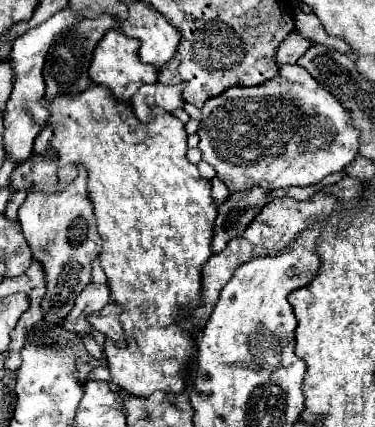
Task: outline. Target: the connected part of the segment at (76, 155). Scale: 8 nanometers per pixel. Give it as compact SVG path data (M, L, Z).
M95 83L77 95L59 95L53 101L45 101L45 107L49 111L45 125L53 129L49 145L57 153L59 189L73 181L77 163L87 169L87 191L95 211L97 231L103 239L99 263L109 279L107 285L111 299L123 307L121 323L127 347L114 346L110 338L105 340L111 381L137 397L149 397L153 391L165 391L169 393L169 399L173 399L173 393L183 393L187 389L185 371L191 363L195 363L195 339L177 325L175 317L181 313L181 307L195 309L201 301L201 269L211 257L217 217L217 209L211 199L211 183L205 181L197 167L187 161L185 125L161 107L153 107L153 119L143 123L135 119L127 101L111 97L109 89Z

